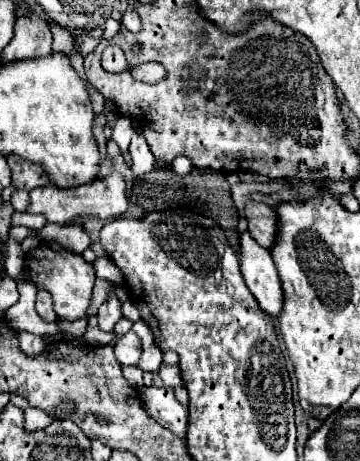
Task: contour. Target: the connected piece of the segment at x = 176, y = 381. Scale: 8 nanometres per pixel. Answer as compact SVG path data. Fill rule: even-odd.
M162 363L160 369L158 369L158 375L164 381L164 385L170 385L170 387L182 385L182 377L180 377L180 367L178 365L164 365Z

